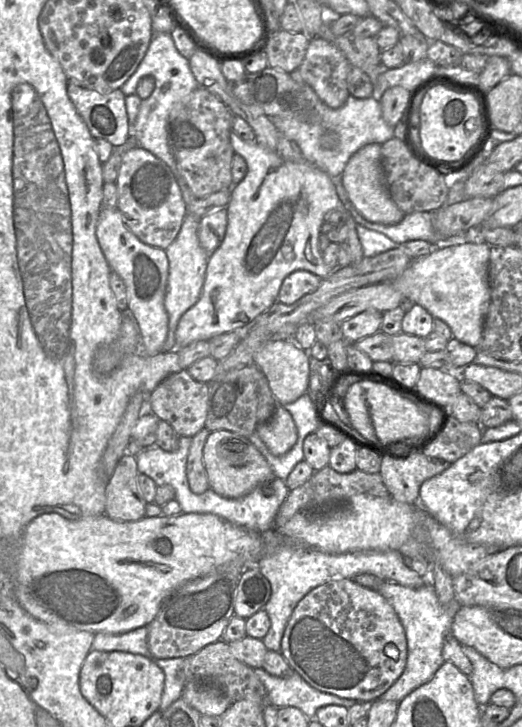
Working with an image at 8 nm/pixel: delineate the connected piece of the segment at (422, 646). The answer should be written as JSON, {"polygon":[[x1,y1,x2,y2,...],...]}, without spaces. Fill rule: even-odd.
{"polygon":[[384,581,378,592,395,610,406,634,407,662,401,676,378,699,399,703,408,694,429,682,444,663,442,657,446,636,450,634,453,617,462,607,455,599,441,604,434,587,425,584,421,587,406,587,391,581]]}

